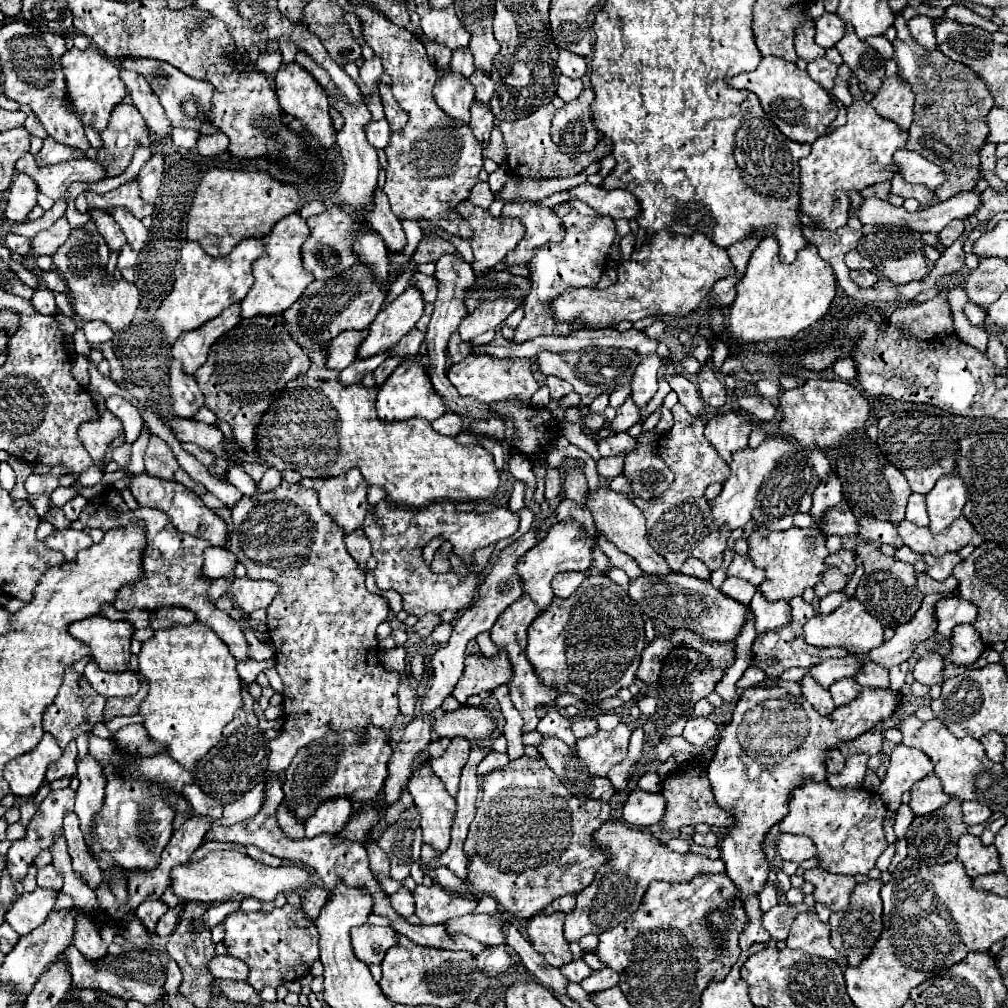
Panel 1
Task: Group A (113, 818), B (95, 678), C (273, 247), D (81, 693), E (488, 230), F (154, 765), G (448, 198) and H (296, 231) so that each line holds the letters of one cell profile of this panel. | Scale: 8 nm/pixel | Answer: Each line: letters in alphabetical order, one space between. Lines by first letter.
A F
B
C H
D
E
G

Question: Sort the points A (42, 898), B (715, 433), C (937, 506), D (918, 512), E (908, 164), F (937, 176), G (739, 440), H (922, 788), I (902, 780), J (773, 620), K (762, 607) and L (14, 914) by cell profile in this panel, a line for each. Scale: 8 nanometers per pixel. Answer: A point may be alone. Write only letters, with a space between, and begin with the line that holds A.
A L
B G
C
D
E F
H
I
J K

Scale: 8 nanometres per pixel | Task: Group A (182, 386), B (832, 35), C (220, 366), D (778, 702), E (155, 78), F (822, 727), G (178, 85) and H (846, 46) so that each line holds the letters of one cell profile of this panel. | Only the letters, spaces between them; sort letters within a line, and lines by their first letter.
A
B
C
D F
E G
H

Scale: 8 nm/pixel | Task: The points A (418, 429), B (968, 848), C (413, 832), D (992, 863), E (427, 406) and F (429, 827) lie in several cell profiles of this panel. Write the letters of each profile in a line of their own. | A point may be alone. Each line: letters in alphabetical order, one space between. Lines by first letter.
A
B D
C
E
F

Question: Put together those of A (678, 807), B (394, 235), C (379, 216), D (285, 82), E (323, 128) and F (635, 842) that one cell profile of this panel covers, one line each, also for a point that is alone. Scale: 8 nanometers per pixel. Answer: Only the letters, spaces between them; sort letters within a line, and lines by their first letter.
A
B C
D E
F

